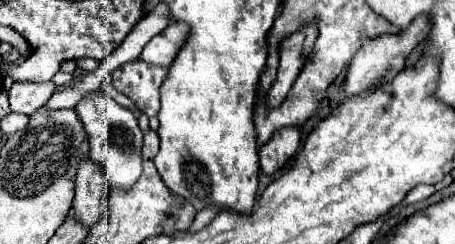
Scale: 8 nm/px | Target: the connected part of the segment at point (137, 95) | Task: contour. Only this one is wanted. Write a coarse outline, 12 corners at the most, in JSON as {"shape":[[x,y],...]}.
{"shape":[[133,60],[111,84],[149,118],[159,112],[167,70]]}

